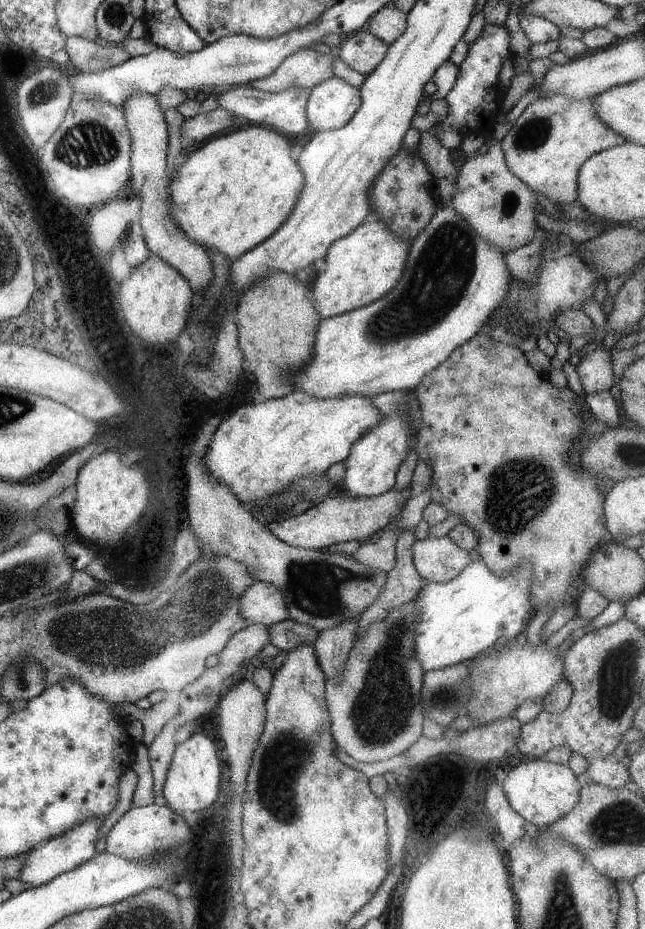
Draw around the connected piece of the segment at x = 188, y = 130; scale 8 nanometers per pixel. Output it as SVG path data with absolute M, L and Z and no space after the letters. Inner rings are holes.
M221 107L207 112L200 111L195 116L185 119L181 123L183 144L187 148L196 146L201 140L211 138L211 136L219 134L221 130L227 130L234 119L233 113Z

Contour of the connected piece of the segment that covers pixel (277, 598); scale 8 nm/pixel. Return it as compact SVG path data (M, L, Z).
M255 581L239 596L239 616L248 625L269 626L286 620L287 608L283 594L267 582Z

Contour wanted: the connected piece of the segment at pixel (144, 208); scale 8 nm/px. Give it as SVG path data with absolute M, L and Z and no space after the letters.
M134 92L134 95L128 96L117 108L123 113L131 139L128 158L129 182L132 192L140 198L138 222L143 231L143 240L150 254L163 259L187 280L193 293L202 293L203 287L213 283L212 266L207 252L180 231L172 219L168 189L170 179L165 175L166 122L155 95Z

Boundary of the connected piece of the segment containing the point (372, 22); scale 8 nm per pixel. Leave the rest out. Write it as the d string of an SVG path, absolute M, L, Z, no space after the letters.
M382 6L369 18L369 33L390 45L403 34L406 27L406 14L392 6Z

